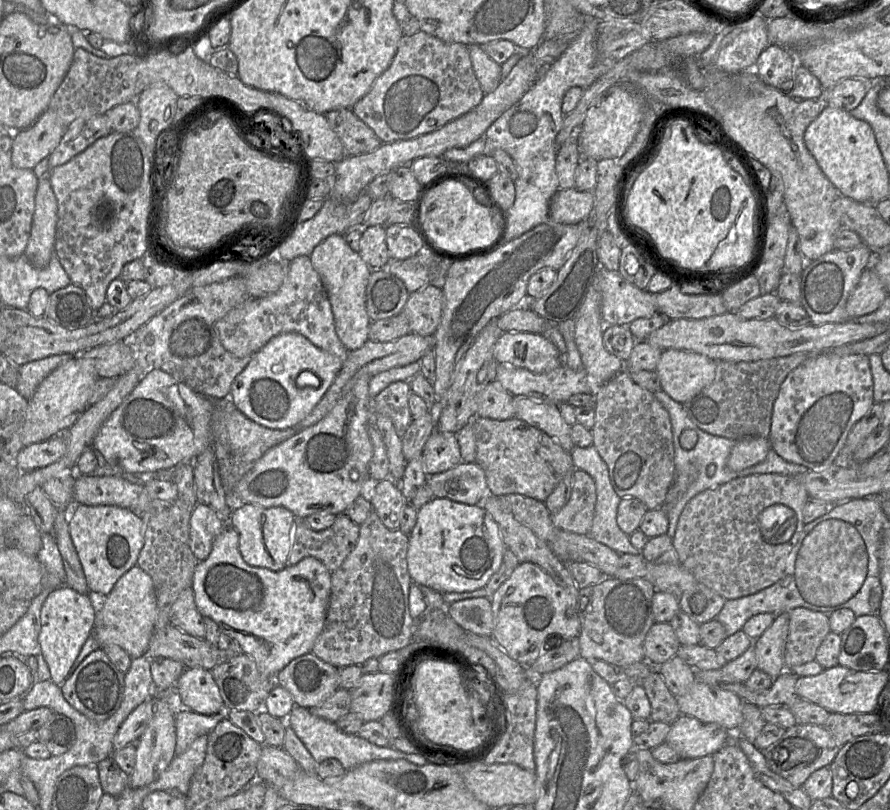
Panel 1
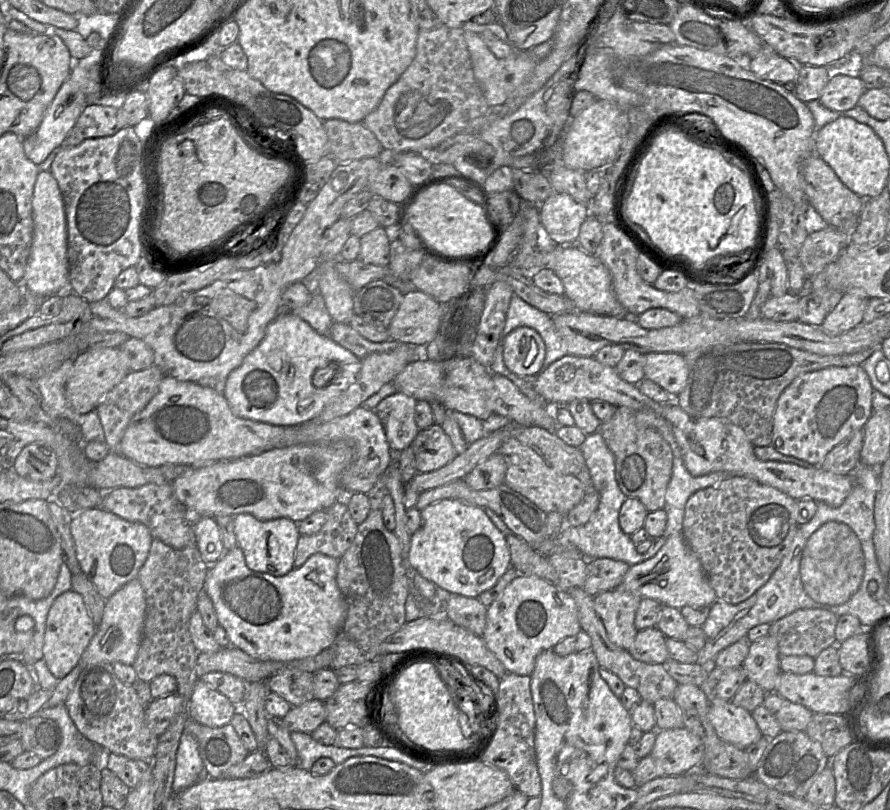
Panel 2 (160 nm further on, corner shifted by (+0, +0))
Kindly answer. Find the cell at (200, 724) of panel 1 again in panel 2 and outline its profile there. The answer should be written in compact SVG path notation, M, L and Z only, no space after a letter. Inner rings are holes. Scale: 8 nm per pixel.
M183 731L176 754L173 793L179 793L207 777L196 739Z

